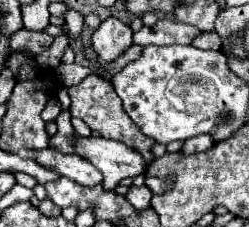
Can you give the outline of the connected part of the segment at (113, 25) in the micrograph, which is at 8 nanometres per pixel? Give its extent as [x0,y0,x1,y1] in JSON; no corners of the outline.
[92,17,132,73]

